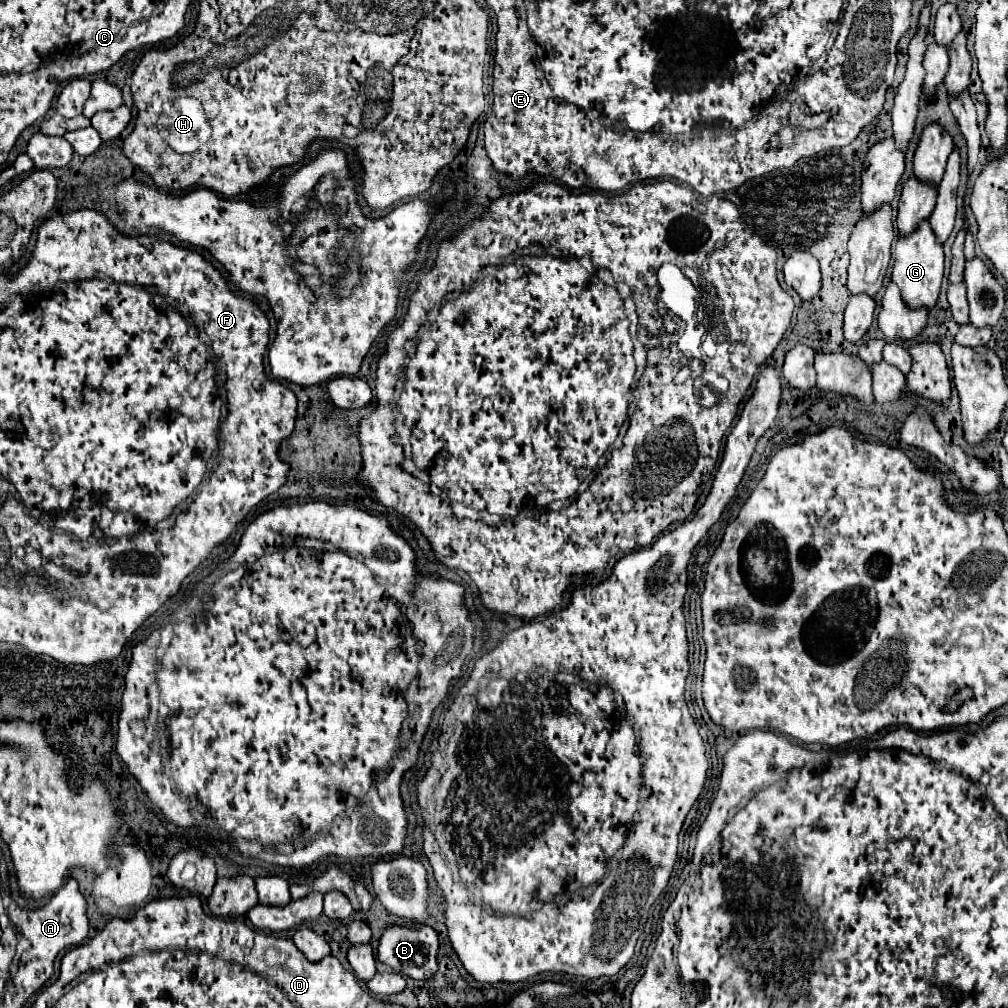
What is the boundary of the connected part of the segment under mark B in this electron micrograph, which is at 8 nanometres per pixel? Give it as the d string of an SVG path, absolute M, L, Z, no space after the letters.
M389 927L379 941L377 957L391 971L397 971L401 975L409 975L417 981L423 981L423 979L429 979L437 973L437 949L439 949L437 933L431 927L421 927L421 929Z

